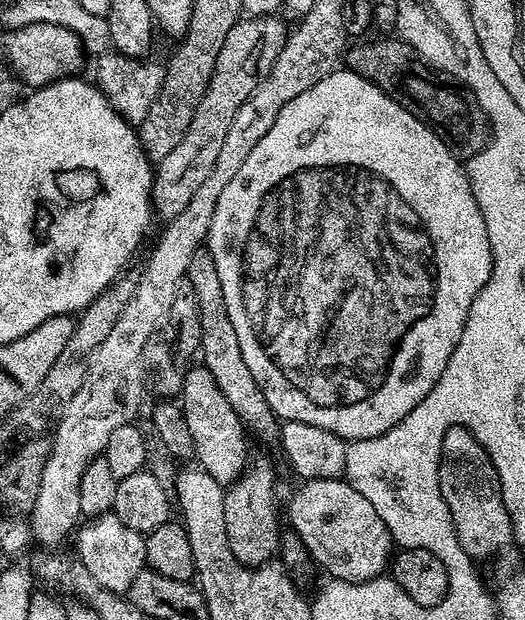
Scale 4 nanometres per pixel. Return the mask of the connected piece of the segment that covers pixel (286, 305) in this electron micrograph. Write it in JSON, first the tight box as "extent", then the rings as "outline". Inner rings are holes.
{"extent":[206,70,492,442],"outline":[[[347,70],[332,71],[326,78],[314,82],[310,90],[302,90],[298,98],[290,98],[290,102],[282,106],[278,118],[274,118],[274,126],[270,126],[270,130],[266,130],[266,135],[262,137],[262,142],[258,142],[258,146],[250,150],[250,154],[238,169],[238,174],[234,174],[226,190],[222,190],[222,194],[219,195],[218,204],[214,206],[214,216],[210,218],[206,247],[208,253],[214,258],[214,267],[217,268],[218,279],[222,282],[222,298],[226,298],[226,310],[230,310],[230,322],[234,322],[234,331],[238,333],[238,346],[242,346],[242,358],[246,358],[246,366],[250,366],[250,374],[254,374],[254,382],[258,382],[272,411],[281,421],[310,422],[310,426],[322,426],[322,430],[330,430],[338,434],[345,442],[373,440],[386,434],[386,430],[398,426],[398,422],[402,422],[402,418],[406,418],[406,414],[410,414],[410,410],[414,410],[414,406],[418,406],[418,402],[422,402],[422,398],[430,394],[434,382],[442,378],[442,370],[446,370],[446,362],[450,362],[450,354],[454,354],[454,346],[458,344],[458,338],[462,338],[464,323],[470,314],[470,306],[474,298],[482,290],[482,286],[486,286],[492,273],[490,238],[486,238],[486,222],[482,222],[482,210],[478,210],[478,202],[472,193],[465,165],[457,160],[456,155],[444,145],[442,138],[438,138],[438,134],[431,128],[418,122],[414,114],[410,114],[382,90],[366,82],[366,78]]]}

